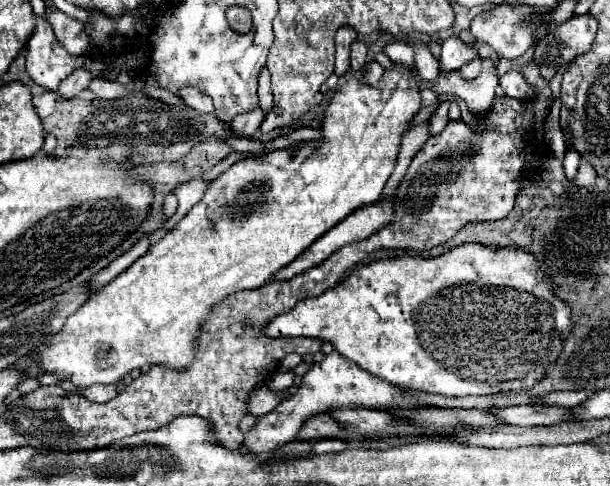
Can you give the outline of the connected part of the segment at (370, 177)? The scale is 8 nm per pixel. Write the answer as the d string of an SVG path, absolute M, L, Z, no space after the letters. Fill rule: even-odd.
M402 65L388 69L376 87L368 87L358 79L348 79L330 99L322 125L324 137L314 149L310 141L296 153L280 149L230 165L228 171L208 183L204 197L172 231L154 243L144 257L132 263L114 281L92 293L90 299L68 317L64 329L34 351L40 359L40 367L48 373L58 373L76 387L116 383L132 369L144 365L164 365L176 371L186 369L196 357L202 323L214 305L238 291L260 289L330 227L340 223L354 209L374 203L382 195L396 165L400 139L410 119L420 109L420 89L416 83L416 69ZM238 193L244 193L242 197L246 199L236 199Z

